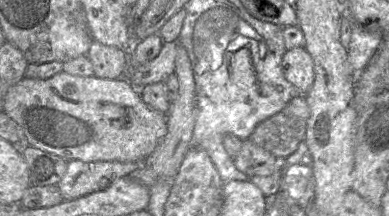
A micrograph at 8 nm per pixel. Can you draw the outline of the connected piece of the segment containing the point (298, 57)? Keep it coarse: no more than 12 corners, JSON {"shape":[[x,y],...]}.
{"shape":[[304,47],[286,50],[285,79],[306,95],[314,82]]}

